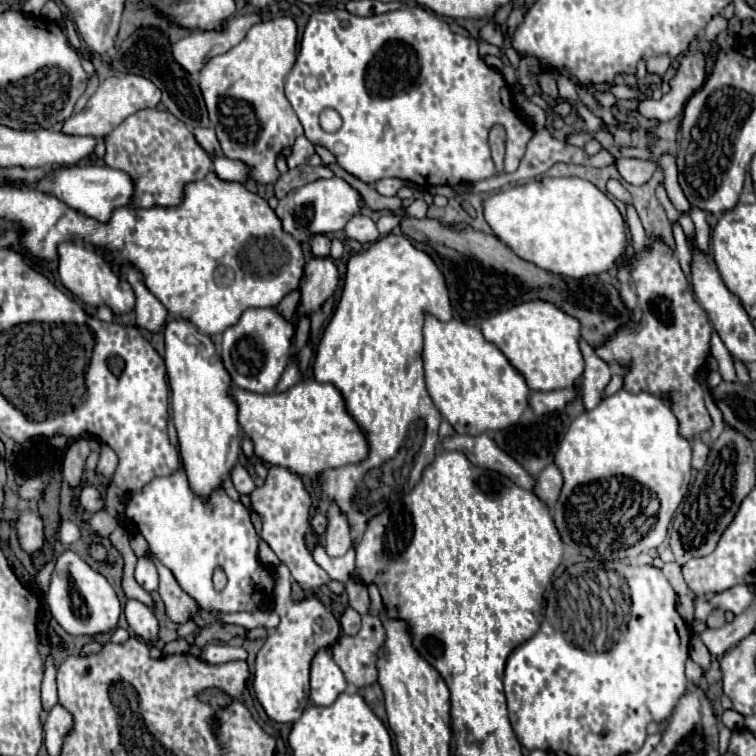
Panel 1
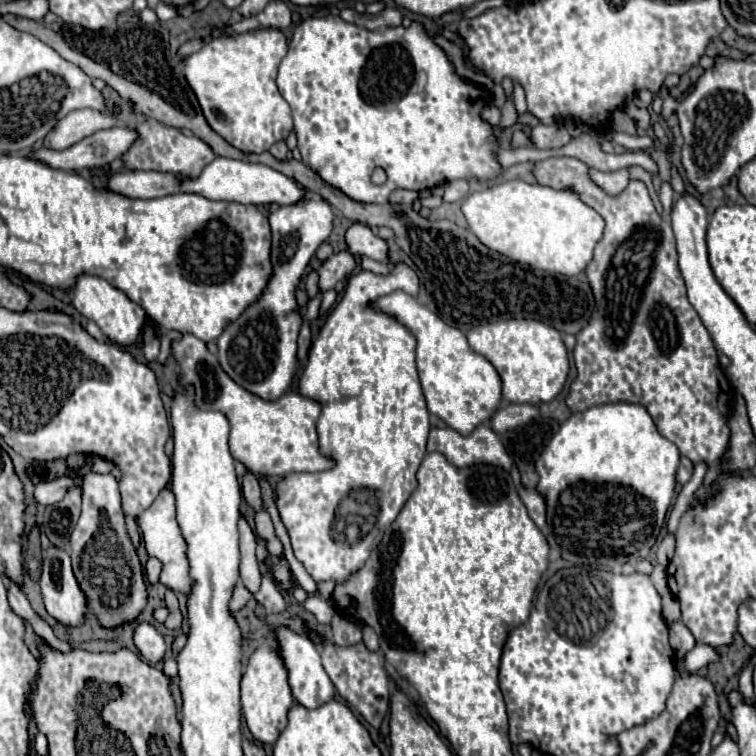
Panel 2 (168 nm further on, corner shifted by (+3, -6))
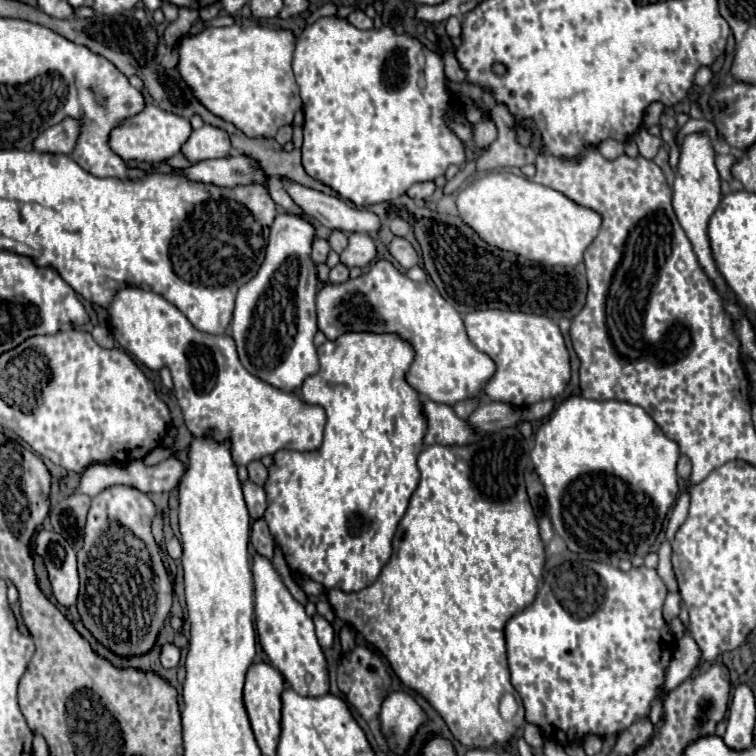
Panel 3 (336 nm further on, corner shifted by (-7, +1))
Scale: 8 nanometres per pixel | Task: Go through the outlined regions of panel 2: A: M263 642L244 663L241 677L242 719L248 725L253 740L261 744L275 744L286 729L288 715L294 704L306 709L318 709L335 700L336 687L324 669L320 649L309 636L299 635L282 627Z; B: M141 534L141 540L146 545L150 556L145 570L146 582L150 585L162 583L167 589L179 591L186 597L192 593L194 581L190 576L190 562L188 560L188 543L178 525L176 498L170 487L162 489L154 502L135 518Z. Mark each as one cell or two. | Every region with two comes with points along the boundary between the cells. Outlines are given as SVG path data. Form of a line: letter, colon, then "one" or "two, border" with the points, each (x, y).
A: two, border (273, 634), (279, 644), (279, 655), (287, 670), (291, 694), (296, 702)
B: two, border (150, 557), (154, 556), (161, 563), (161, 571), (158, 575), (159, 580)

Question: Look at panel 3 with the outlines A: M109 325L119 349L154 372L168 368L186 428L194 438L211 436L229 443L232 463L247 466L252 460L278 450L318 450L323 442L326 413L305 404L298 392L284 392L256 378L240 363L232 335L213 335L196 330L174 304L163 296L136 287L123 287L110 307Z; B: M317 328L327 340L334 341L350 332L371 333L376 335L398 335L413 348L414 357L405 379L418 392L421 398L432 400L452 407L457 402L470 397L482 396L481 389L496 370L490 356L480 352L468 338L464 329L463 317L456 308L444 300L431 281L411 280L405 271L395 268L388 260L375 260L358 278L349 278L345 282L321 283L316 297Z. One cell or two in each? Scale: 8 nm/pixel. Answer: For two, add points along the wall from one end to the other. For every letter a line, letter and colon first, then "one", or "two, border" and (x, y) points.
A: one
B: one

